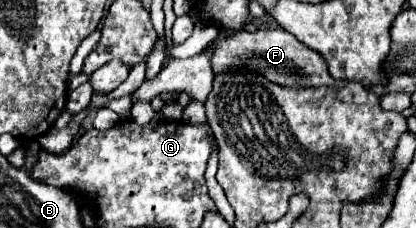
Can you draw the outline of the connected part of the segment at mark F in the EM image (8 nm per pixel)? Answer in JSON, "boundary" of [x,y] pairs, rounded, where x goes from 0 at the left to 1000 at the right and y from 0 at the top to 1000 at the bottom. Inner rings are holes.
{"boundary":[[[678,123],[615,132],[606,149],[591,132],[577,132],[577,140],[524,167],[519,184],[500,202],[500,219],[510,228],[505,281],[510,281],[514,333],[538,325],[543,307],[558,307],[558,298],[582,298],[582,307],[620,316],[625,333],[639,333],[649,360],[702,386],[702,395],[745,386],[745,377],[750,386],[769,386],[769,377],[817,386],[832,368],[832,351],[808,351],[793,333],[784,263],[760,219],[745,219],[740,202],[716,184],[697,140]]]}

